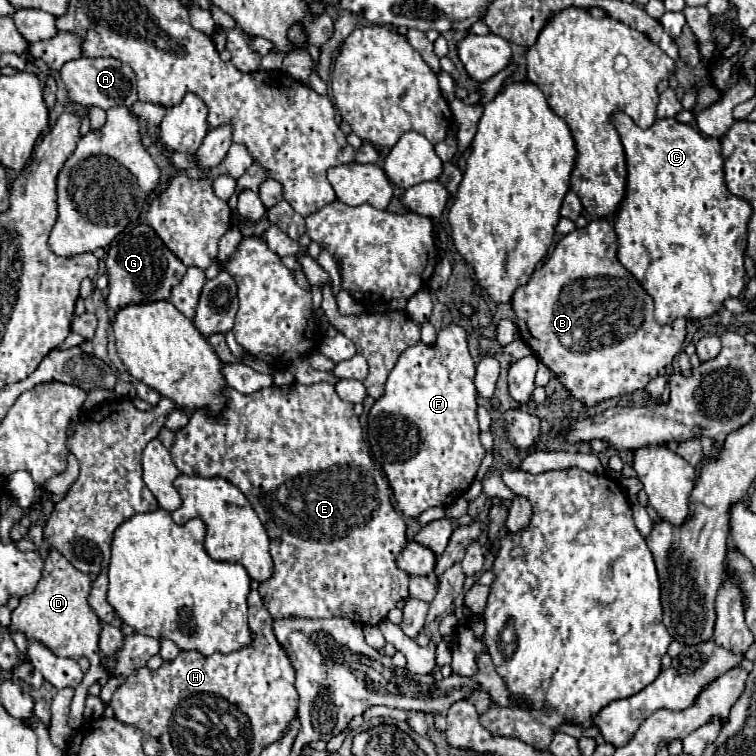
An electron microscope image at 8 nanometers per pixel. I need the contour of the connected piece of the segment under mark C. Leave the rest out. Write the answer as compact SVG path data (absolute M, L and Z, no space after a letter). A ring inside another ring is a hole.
M622 111L614 113L610 119L622 139L628 169L626 195L612 223L618 237L618 261L654 299L654 317L658 323L672 323L676 317L696 321L714 315L726 297L740 297L746 287L746 227L752 215L752 207L744 199L734 197L724 183L720 139L702 135L674 117L656 119L648 129L640 129Z

